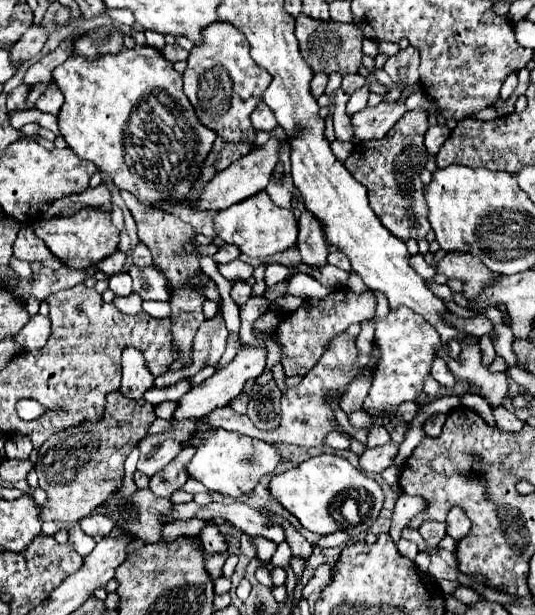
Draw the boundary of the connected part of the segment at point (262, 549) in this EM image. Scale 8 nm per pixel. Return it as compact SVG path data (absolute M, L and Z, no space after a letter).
M253 537L251 543L253 543L255 553L257 553L257 557L261 561L271 561L271 557L273 557L273 553L277 549L277 543L273 543L273 541L265 539L265 537Z

